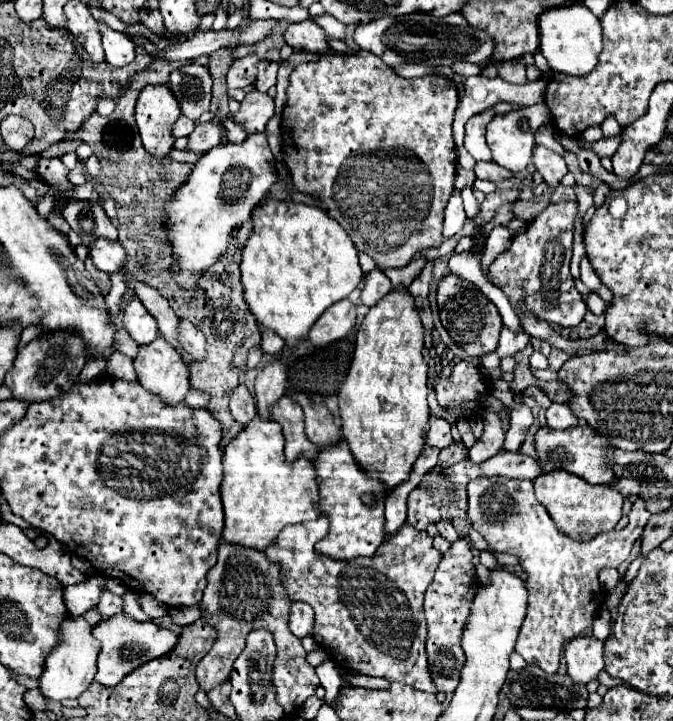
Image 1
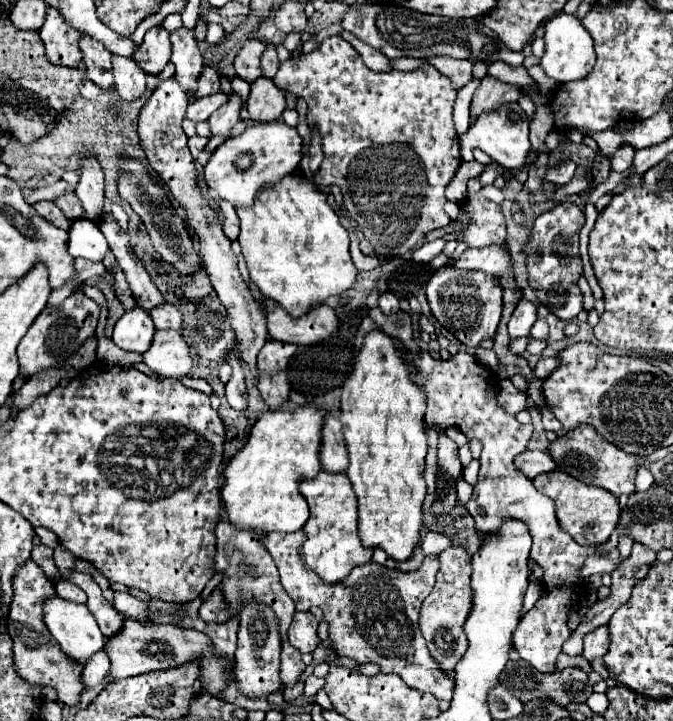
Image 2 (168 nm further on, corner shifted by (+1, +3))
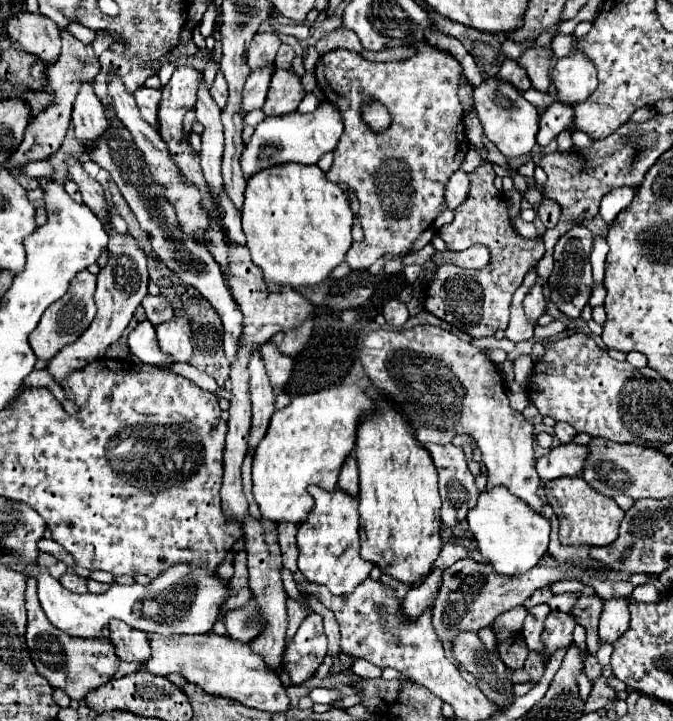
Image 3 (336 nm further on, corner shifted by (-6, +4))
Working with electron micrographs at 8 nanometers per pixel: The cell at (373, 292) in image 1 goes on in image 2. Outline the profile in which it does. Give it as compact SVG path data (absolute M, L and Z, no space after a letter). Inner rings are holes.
M392 292L380 294L378 306L380 306L380 310L382 310L384 314L392 314L392 312L398 312L398 310L400 310L400 302L398 302L396 294L392 294Z

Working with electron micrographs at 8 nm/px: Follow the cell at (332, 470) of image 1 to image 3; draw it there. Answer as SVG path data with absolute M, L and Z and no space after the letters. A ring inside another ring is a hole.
M309 487L309 495L315 499L315 505L297 531L297 567L311 583L329 587L333 595L349 595L373 569L373 563L359 557L357 499L341 489L325 493L319 487Z

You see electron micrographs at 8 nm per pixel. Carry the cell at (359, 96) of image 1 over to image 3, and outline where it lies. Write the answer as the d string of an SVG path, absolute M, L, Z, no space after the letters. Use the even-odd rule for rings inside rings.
M427 41L413 43L417 53L405 61L389 61L389 63L369 63L359 53L347 49L335 49L325 53L317 67L315 77L317 85L325 93L325 97L335 103L343 115L345 131L335 147L335 161L327 173L329 181L349 185L359 199L359 225L363 229L363 241L353 242L345 256L345 262L351 271L361 271L371 267L381 255L405 255L411 243L435 221L435 217L445 209L443 195L445 183L459 169L465 153L469 151L469 141L465 137L463 125L463 109L457 97L459 89L459 63L451 57L451 53L431 47ZM365 101L383 101L393 115L393 127L385 131L385 135L373 135L361 121L361 107Z

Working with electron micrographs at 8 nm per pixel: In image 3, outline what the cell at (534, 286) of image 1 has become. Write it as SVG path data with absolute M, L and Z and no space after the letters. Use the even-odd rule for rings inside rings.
M573 227L569 233L565 233L557 245L555 245L555 269L553 275L549 277L549 287L551 287L551 301L557 305L559 311L563 311L569 319L579 319L581 309L587 305L593 289L593 279L591 279L591 255L593 247L593 235L587 227Z

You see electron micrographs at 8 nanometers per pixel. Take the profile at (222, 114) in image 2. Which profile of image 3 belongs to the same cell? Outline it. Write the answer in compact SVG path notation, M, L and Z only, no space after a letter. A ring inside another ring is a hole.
M263 67L263 69L255 69L243 89L243 107L245 111L253 111L253 109L261 109L269 91L269 83L271 83L271 75L273 75L275 67Z

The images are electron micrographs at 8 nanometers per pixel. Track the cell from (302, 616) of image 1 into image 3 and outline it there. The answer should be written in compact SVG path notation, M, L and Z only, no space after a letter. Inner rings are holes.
M309 613L293 639L285 645L281 667L287 669L291 685L301 685L315 675L325 655L327 637L323 631L323 619L317 613Z

